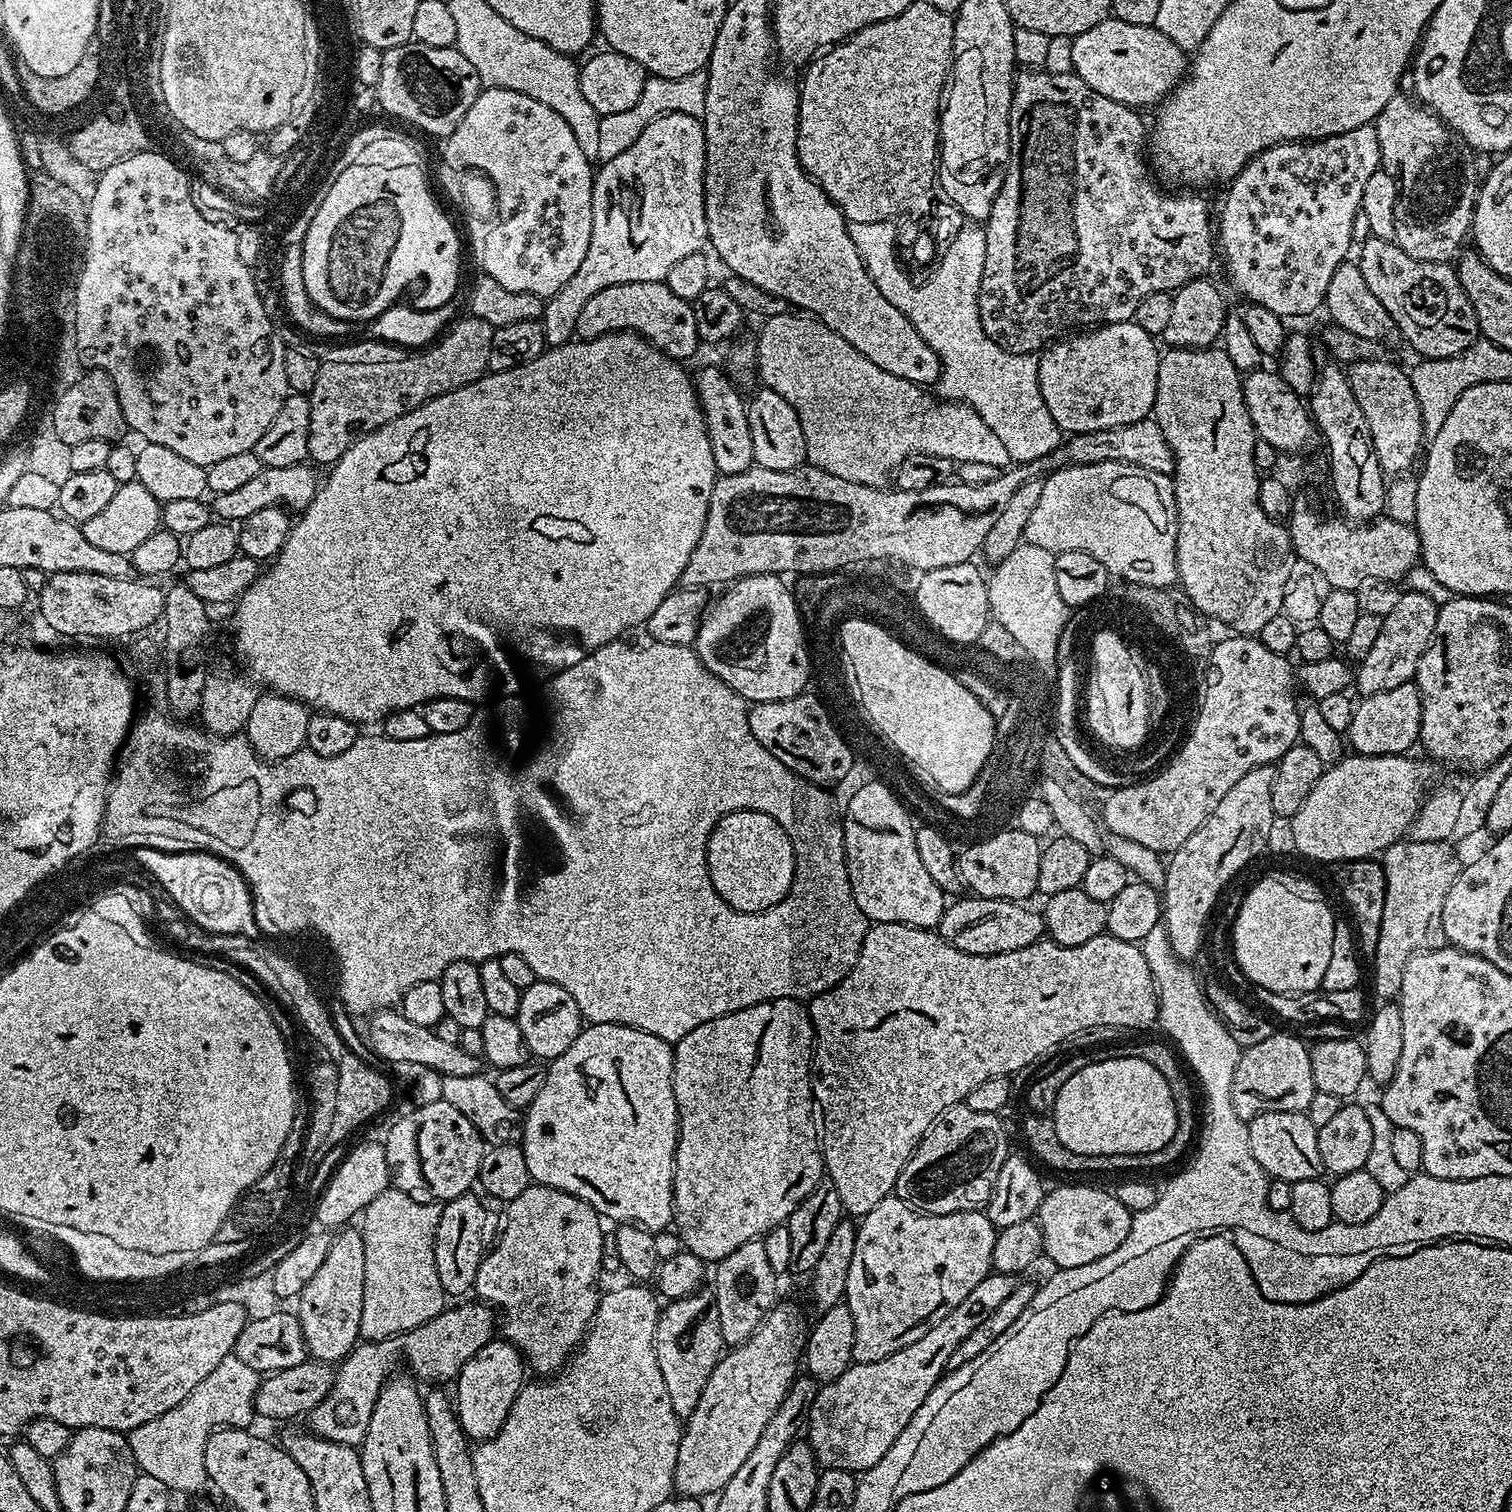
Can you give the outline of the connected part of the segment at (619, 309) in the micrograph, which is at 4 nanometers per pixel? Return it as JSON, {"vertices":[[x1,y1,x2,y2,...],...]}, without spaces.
{"vertices":[[622,282,618,286,606,286,606,290,598,290,598,294,594,294,590,302,586,302,582,314,578,314,576,336,591,338,604,336,607,332,635,332,637,336,660,349,664,355,681,362,688,362,696,352,696,344,698,345,691,303,676,297,665,282]]}

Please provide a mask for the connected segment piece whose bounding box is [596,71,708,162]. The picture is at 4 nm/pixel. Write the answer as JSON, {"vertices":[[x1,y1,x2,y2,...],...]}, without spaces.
{"vertices":[[707,71,686,74,686,78,662,78,649,75,642,86,642,94,638,102,630,106,630,110,622,110,622,114,606,114,598,122,598,154,596,160,603,162,610,158,618,158,626,146,634,146,638,142,638,134,649,122,666,114,690,114,703,117,706,110]]}

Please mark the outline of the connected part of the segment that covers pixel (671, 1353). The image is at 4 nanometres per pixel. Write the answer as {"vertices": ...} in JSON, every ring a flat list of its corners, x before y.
{"vertices":[[711,1291,691,1292,686,1298,668,1300,661,1307,656,1327,656,1357,676,1416,687,1418,694,1414,694,1406,698,1406,698,1398,702,1398,702,1390,706,1390,706,1382,710,1374,714,1374,714,1366,725,1351,716,1301]]}

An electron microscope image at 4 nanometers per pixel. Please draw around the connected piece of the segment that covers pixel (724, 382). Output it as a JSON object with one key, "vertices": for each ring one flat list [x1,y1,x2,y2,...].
{"vertices":[[704,368,694,376,696,397,700,409,704,411,704,425,710,438,710,454,714,454,714,466,720,476,742,474,756,463,754,446,750,439,748,405,745,397,740,397,739,390,732,385,733,377,725,372,720,368]]}

